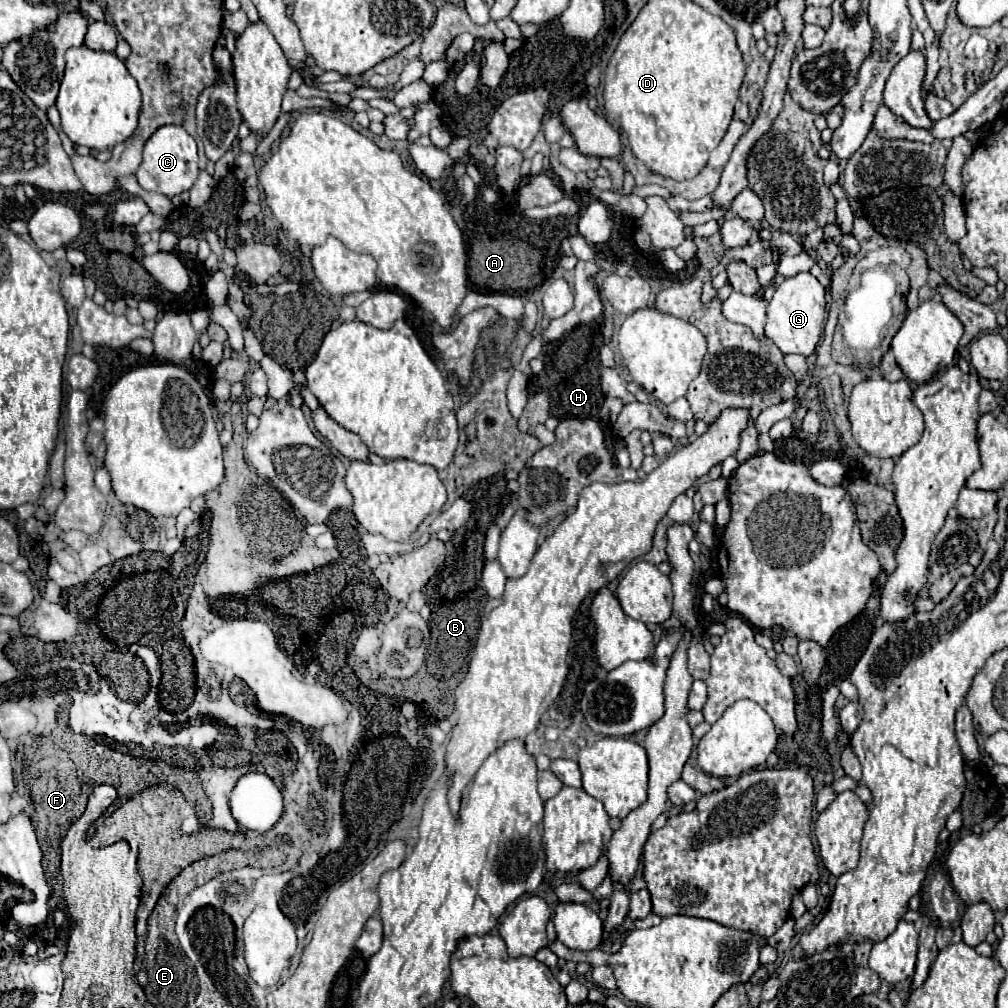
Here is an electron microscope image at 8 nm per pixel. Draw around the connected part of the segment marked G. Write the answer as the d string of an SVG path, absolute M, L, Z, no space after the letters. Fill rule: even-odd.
M799 272L791 278L785 278L767 306L767 326L765 334L783 354L801 354L809 356L815 352L815 346L821 338L823 324L827 316L827 300L823 284L809 272Z

